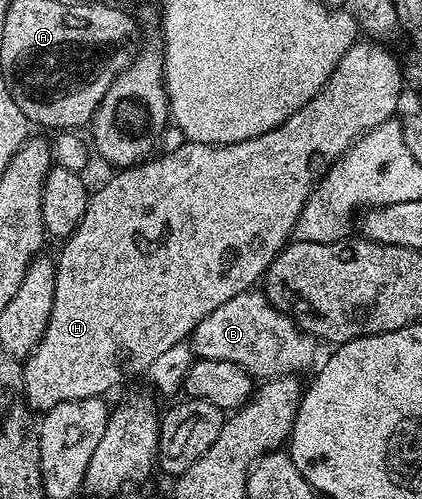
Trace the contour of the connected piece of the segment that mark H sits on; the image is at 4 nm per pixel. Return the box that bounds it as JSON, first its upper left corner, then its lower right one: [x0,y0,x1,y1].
[22,39,403,411]

